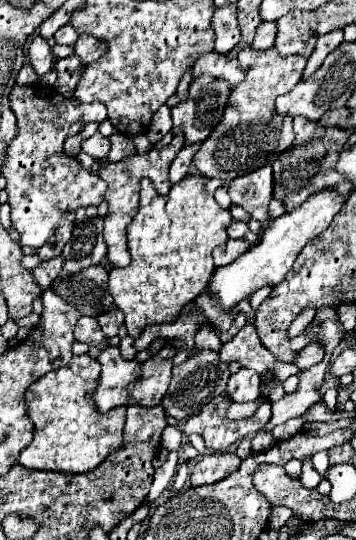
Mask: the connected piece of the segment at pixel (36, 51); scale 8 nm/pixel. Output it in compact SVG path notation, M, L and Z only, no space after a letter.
M34 36L34 40L28 46L28 60L30 60L30 64L32 64L32 68L36 70L38 76L42 76L42 74L52 70L54 56L52 56L50 46L48 46L48 42L44 38Z

